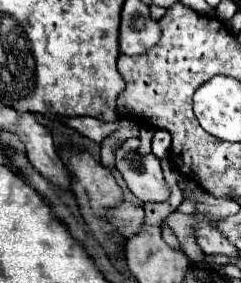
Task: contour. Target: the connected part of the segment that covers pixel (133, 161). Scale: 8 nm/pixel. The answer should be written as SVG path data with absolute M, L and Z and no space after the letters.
M120 146L116 150L116 168L140 202L166 202L170 198L170 186L166 184L160 160L154 154L142 160L138 152L124 152Z

